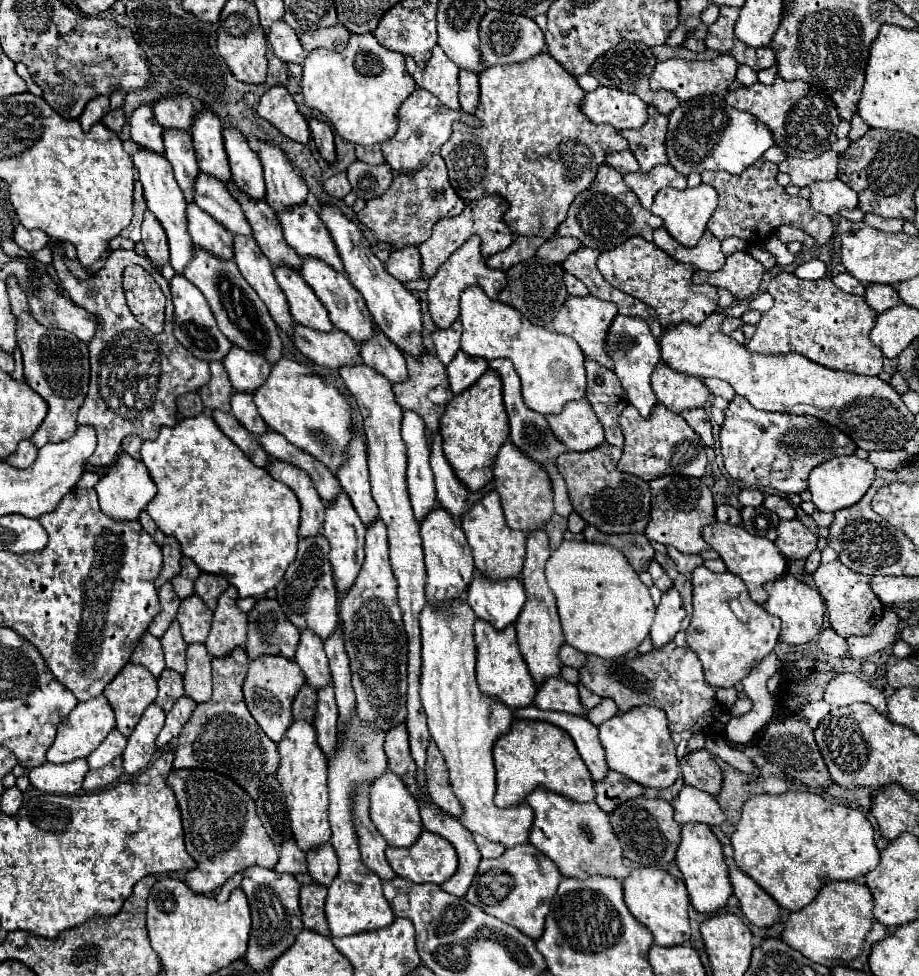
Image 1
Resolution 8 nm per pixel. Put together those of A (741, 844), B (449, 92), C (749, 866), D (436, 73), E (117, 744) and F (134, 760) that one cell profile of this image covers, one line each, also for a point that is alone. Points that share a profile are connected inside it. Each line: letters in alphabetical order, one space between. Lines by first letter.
A C
B D
E
F

